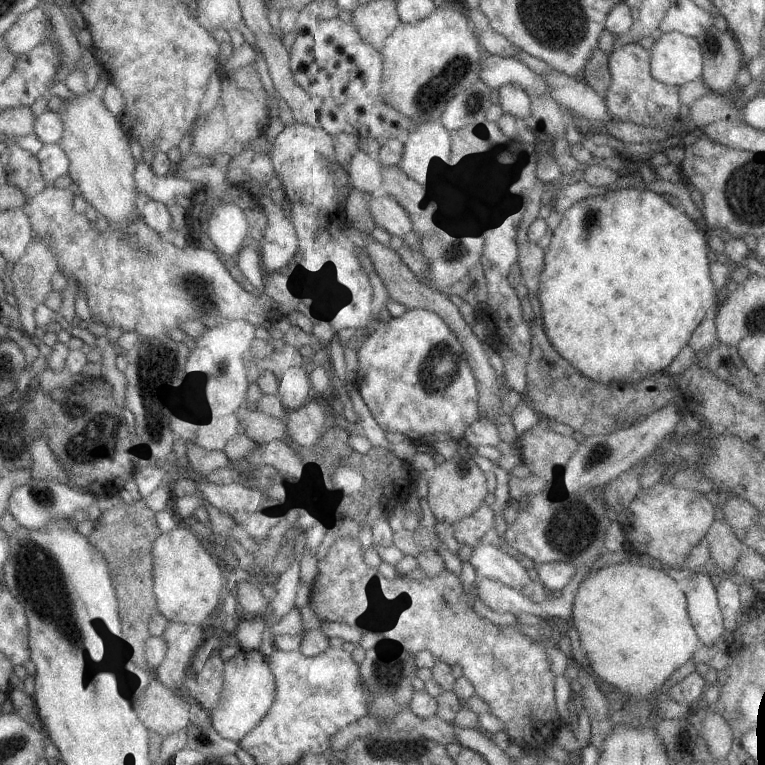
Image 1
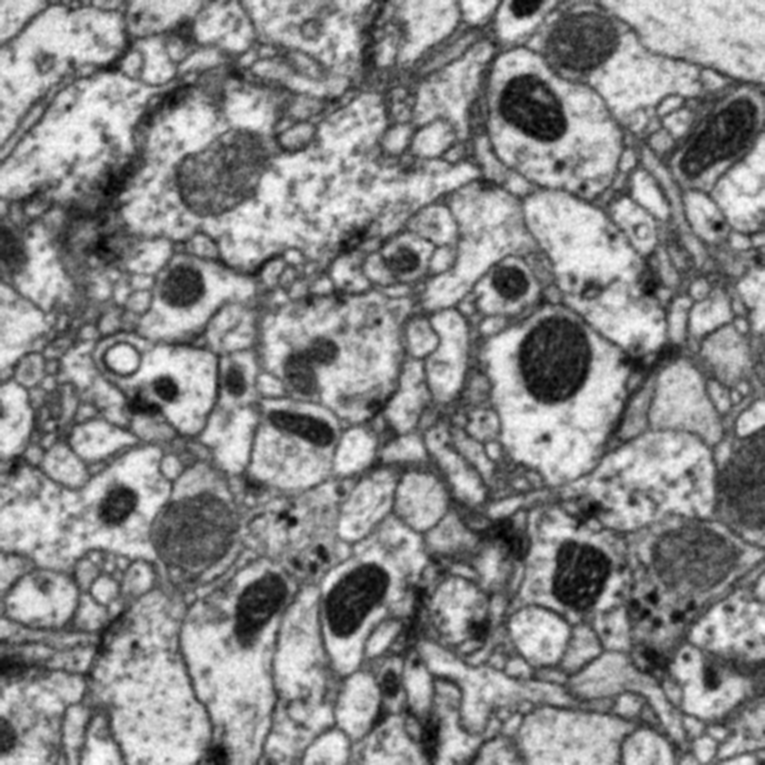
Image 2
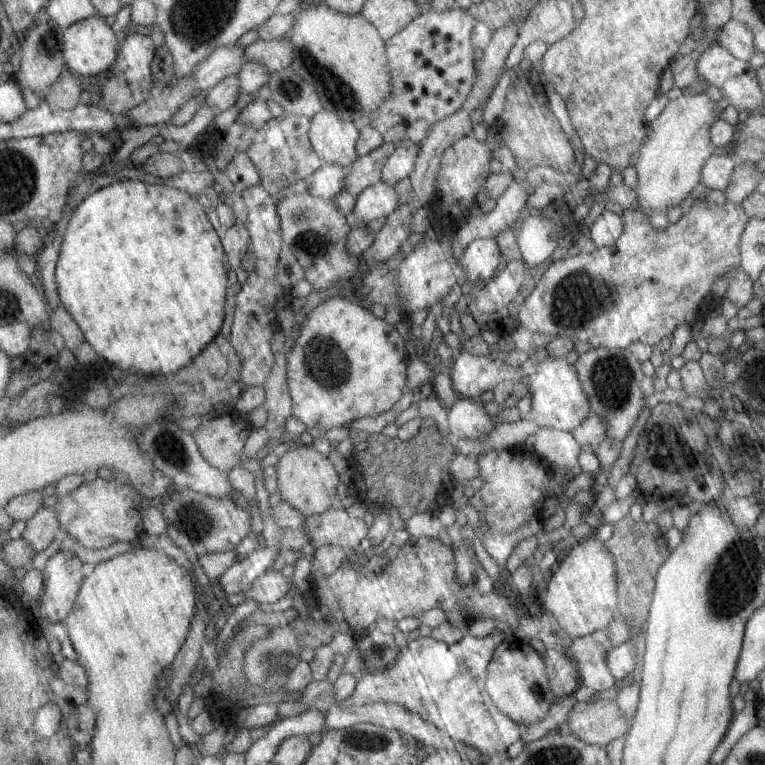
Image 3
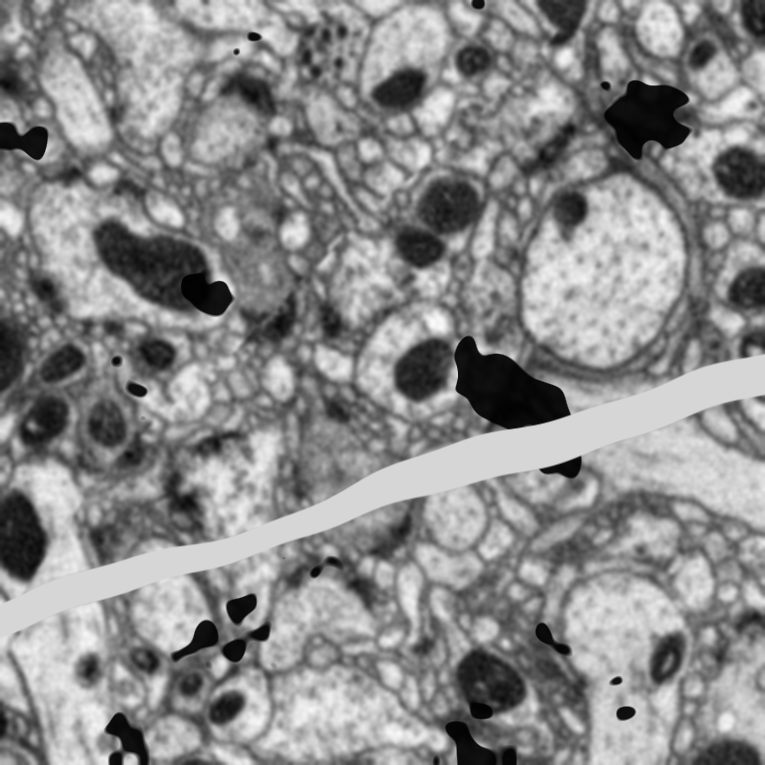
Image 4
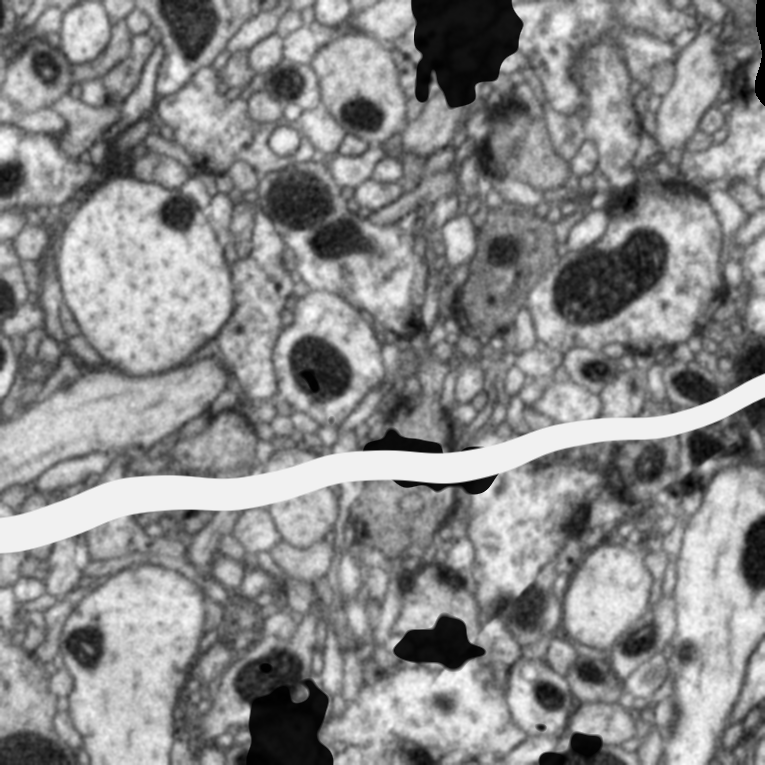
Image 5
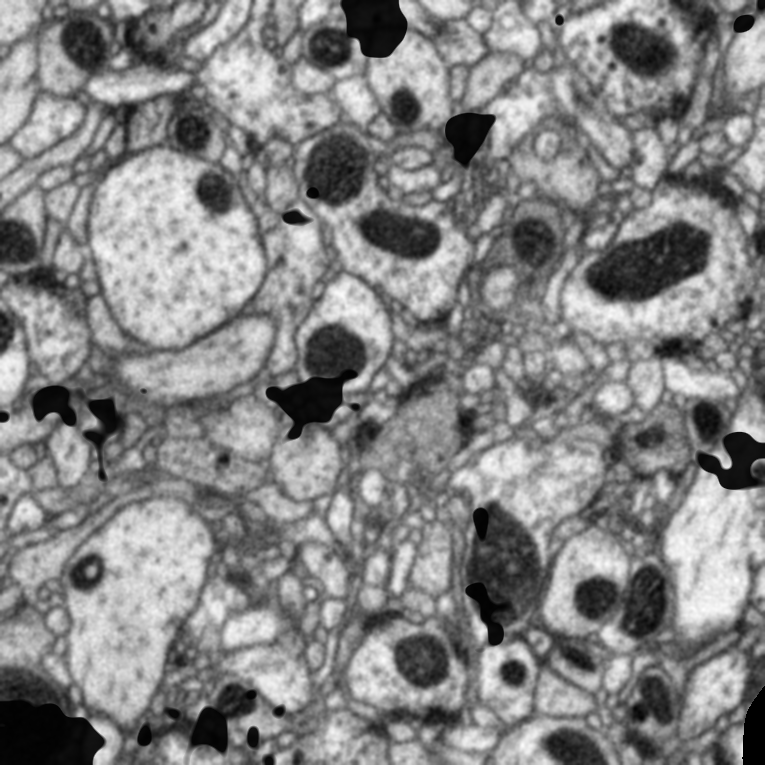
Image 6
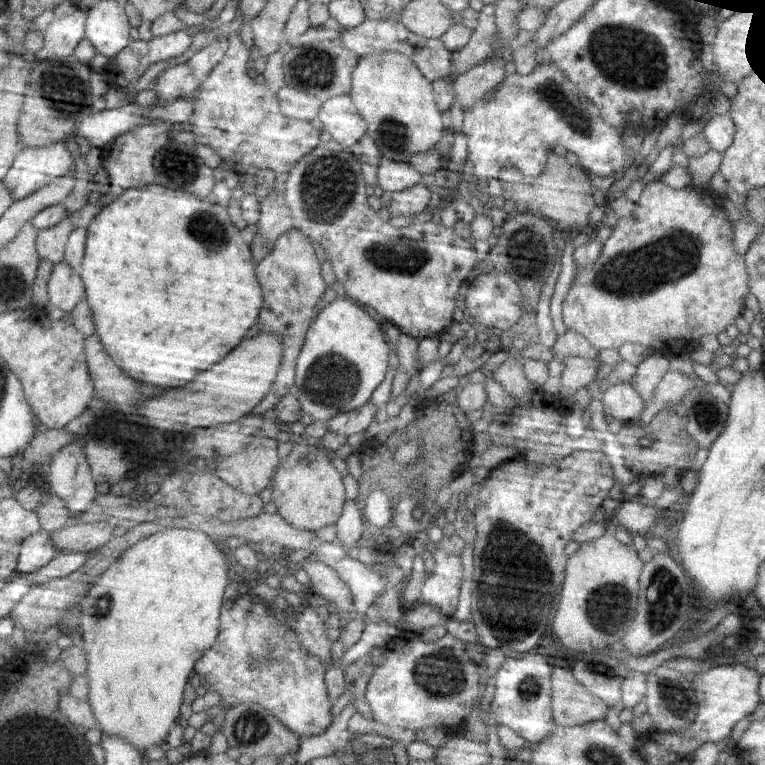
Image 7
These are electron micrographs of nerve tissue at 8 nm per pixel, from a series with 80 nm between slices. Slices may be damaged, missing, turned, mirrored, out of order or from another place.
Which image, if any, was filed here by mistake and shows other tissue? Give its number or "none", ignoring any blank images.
2

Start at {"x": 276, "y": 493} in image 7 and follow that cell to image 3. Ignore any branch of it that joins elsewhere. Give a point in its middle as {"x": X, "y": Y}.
{"x": 306, "y": 480}

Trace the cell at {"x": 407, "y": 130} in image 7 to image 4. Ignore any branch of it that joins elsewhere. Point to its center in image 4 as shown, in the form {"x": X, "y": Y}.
{"x": 404, "y": 58}

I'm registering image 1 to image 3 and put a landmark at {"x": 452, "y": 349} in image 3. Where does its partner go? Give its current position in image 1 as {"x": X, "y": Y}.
{"x": 310, "y": 360}

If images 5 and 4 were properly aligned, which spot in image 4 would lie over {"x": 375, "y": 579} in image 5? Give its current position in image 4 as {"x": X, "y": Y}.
{"x": 382, "y": 580}

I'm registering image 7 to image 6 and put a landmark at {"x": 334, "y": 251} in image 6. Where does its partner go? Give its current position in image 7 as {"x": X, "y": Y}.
{"x": 325, "y": 276}

